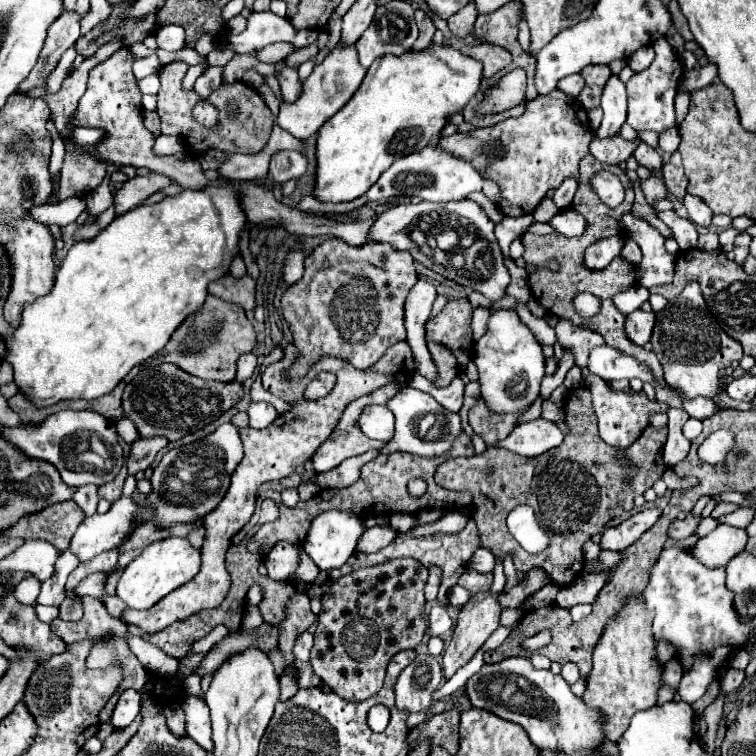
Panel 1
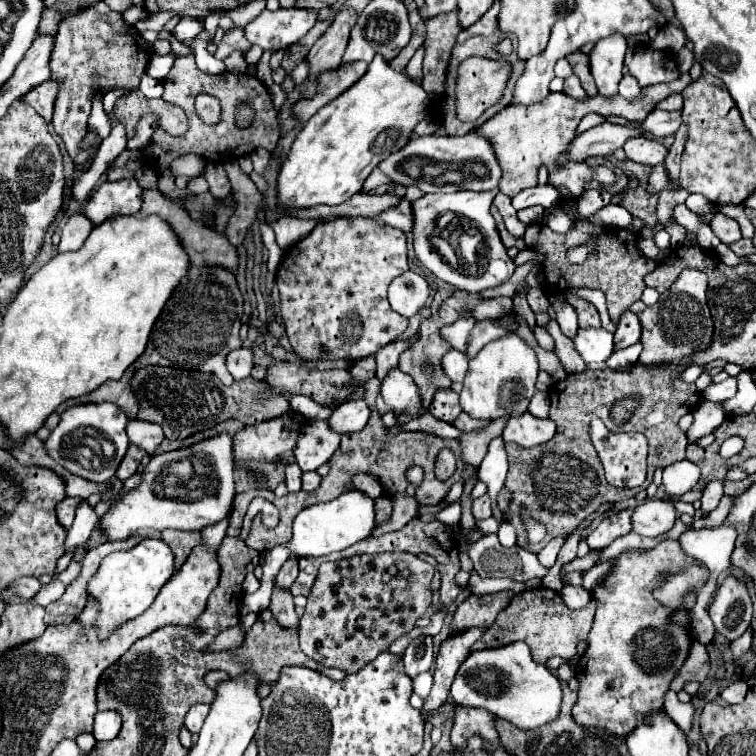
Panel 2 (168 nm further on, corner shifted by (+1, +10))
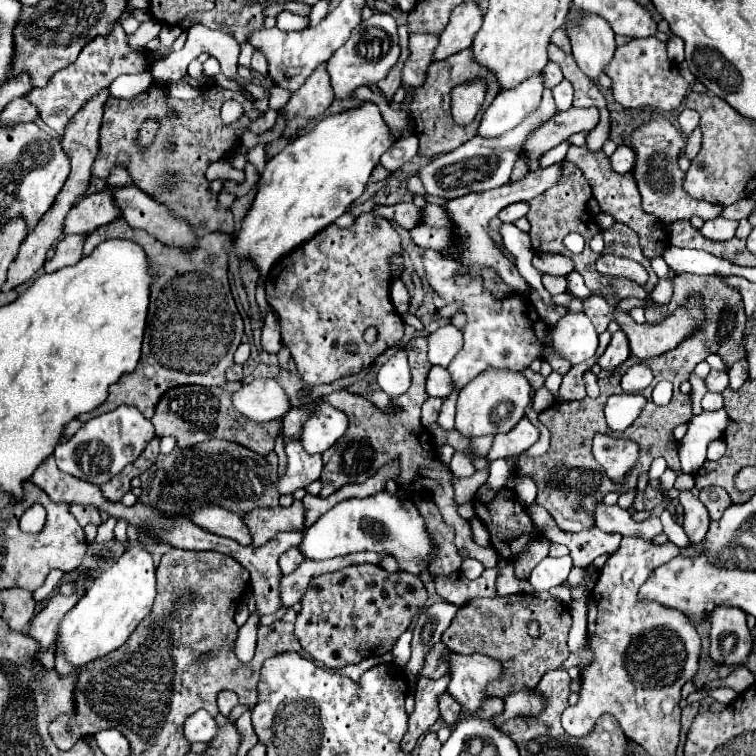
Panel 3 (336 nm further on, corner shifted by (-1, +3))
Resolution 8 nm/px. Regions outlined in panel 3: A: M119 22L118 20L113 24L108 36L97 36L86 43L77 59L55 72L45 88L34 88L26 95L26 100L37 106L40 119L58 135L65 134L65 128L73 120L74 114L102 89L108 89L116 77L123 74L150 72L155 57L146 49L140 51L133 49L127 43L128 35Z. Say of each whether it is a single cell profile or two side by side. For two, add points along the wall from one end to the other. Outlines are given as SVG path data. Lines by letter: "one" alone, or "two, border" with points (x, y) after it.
A: one

